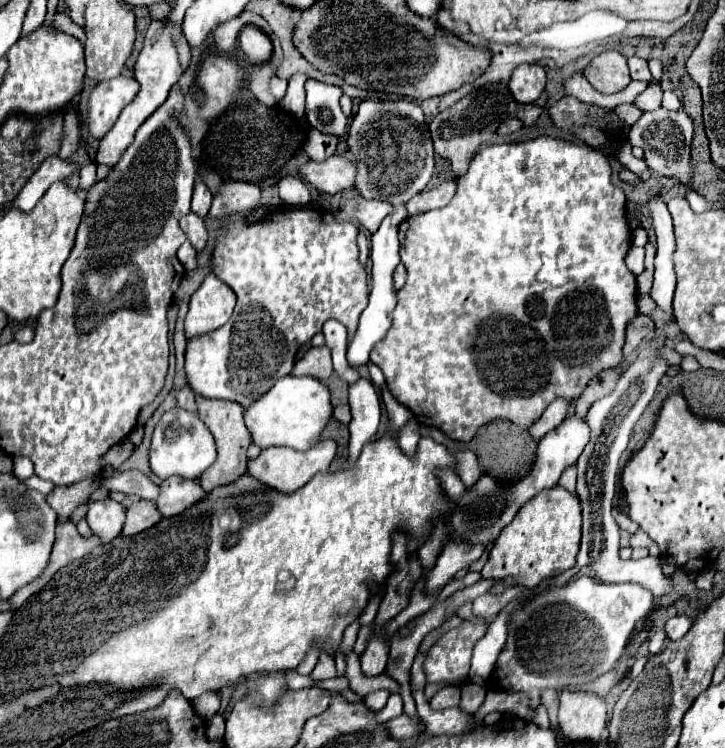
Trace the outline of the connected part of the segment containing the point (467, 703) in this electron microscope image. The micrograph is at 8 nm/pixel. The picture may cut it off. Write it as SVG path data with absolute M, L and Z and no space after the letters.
M466 683L466 685L462 687L460 707L462 707L466 713L476 713L478 707L484 703L484 697L486 697L486 689L484 689L484 687L474 685L474 683Z

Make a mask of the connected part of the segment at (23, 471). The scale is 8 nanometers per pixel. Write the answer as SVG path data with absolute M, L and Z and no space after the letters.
M14 457L14 475L18 479L28 479L34 475L34 467L32 467L32 461L30 459L24 459L24 457Z

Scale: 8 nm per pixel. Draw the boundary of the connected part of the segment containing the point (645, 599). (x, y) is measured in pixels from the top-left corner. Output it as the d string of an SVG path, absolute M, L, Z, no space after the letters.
M578 577L566 587L548 589L512 613L508 639L492 679L500 689L530 695L532 707L538 707L542 689L584 685L614 669L636 623L650 609L652 593L632 583L612 585L594 577Z

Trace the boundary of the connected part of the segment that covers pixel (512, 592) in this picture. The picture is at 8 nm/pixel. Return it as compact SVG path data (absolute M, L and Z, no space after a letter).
M512 587L508 591L504 591L502 595L492 595L492 593L484 593L474 601L474 615L484 617L488 621L492 621L514 597L518 595L528 595L532 591L524 589L524 587Z

